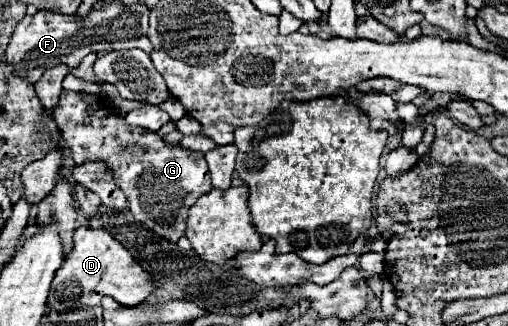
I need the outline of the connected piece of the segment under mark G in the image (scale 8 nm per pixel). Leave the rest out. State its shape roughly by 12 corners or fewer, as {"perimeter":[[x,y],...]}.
{"perimeter":[[93,95],[53,119],[77,165],[105,161],[133,217],[177,243],[213,189],[201,151],[169,147]]}

